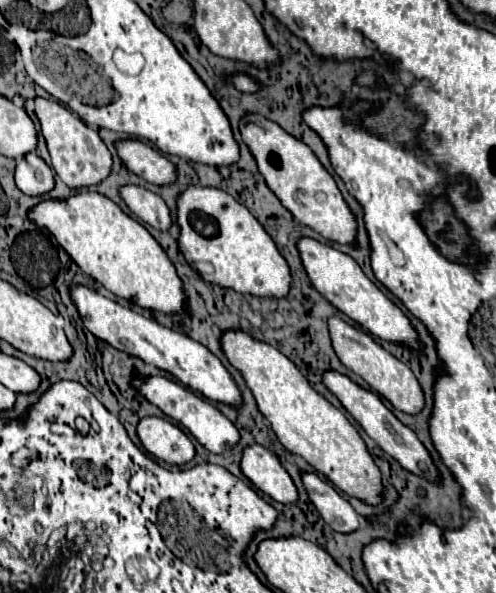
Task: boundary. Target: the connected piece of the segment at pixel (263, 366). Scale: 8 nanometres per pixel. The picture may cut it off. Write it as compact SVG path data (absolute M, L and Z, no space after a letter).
M241 330L225 332L221 344L229 362L243 374L261 414L271 422L273 432L289 452L305 458L341 492L371 506L383 500L383 476L363 438L343 412L311 388L307 378L287 356Z

